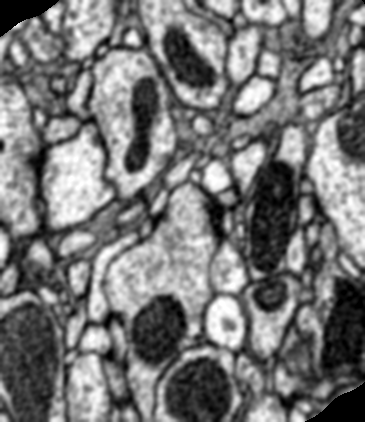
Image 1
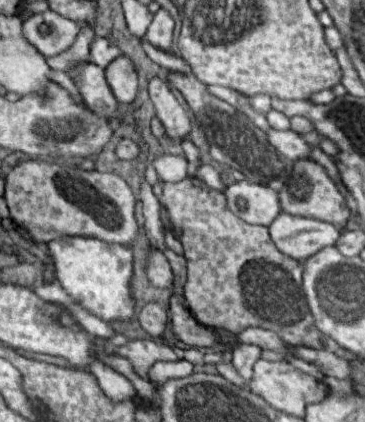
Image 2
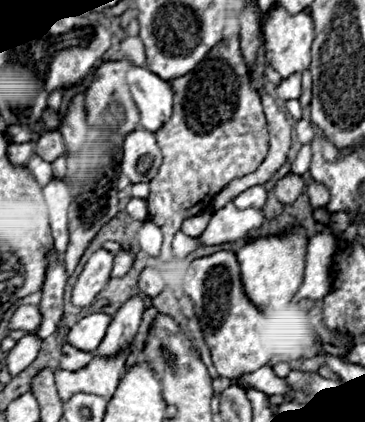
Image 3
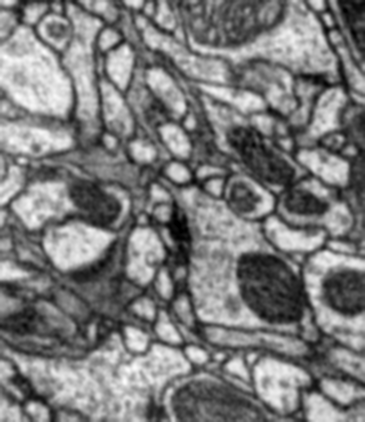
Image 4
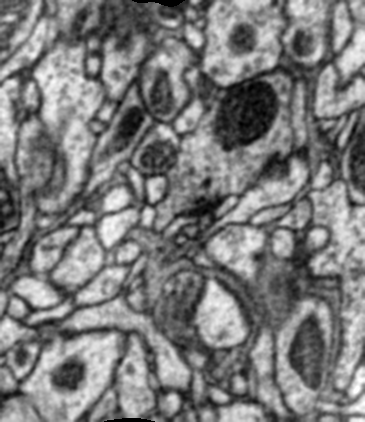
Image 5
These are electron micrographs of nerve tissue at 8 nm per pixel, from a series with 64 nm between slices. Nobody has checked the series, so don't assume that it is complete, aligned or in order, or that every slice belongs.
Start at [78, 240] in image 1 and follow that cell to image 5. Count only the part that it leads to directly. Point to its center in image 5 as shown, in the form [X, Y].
[283, 242]

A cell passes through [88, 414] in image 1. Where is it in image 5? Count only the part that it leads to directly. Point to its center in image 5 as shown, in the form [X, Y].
[331, 100]

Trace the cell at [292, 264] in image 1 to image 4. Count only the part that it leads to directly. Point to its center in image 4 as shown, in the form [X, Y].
[335, 170]

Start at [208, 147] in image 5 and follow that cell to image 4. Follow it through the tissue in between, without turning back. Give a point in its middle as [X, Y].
[237, 280]

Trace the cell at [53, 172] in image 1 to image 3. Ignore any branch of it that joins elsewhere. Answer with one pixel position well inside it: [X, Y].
[272, 267]

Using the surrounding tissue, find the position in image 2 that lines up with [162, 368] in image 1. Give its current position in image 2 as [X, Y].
[305, 311]

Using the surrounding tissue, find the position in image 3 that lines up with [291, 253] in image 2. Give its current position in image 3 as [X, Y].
[168, 95]

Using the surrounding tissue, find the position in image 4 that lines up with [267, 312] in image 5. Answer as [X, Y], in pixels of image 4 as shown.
[71, 281]

